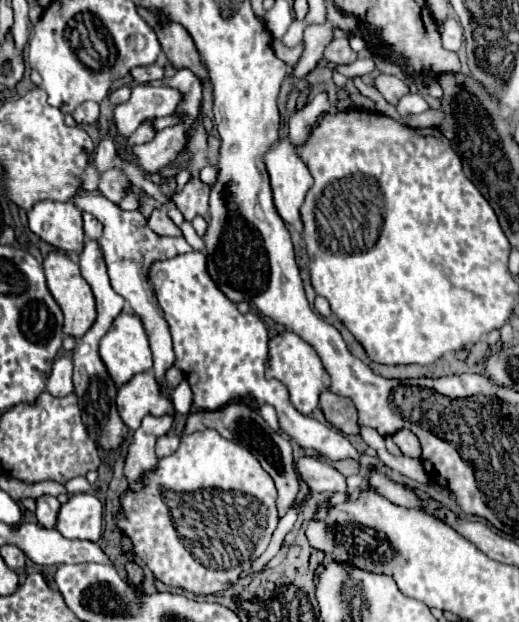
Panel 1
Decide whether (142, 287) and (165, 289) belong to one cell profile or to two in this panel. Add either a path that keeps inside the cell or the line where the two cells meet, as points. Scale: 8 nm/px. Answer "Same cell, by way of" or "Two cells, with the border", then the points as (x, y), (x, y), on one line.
Two cells, with the border (175, 366), (176, 355), (174, 354), (170, 327), (156, 298), (154, 283), (150, 276), (150, 268), (156, 262), (187, 254), (192, 252), (193, 249)

